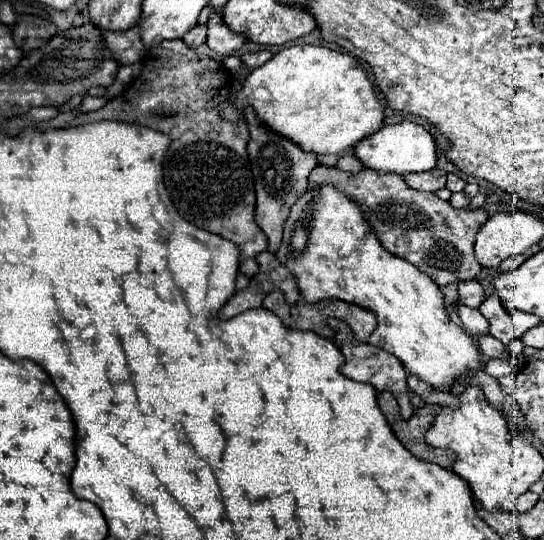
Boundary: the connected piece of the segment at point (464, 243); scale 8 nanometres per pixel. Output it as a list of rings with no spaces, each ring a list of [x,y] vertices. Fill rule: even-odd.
[[[318,165],[312,169],[308,185],[310,189],[318,189],[322,185],[332,185],[340,189],[340,193],[344,193],[360,207],[364,221],[378,235],[382,247],[388,253],[410,261],[438,287],[476,279],[482,267],[474,257],[474,239],[478,229],[486,223],[488,213],[484,209],[454,209],[448,201],[438,199],[434,193],[408,189],[402,179],[402,175],[380,175],[368,169],[354,175],[334,167]]]

